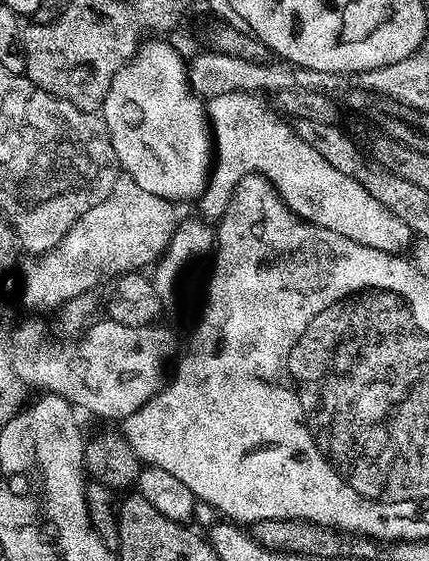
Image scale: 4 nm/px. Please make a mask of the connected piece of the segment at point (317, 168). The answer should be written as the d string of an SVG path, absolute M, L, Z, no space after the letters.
M219 91L218 96L206 104L212 133L212 167L206 188L196 200L203 213L198 212L207 221L221 220L228 210L234 188L243 176L257 174L270 182L283 202L301 220L324 226L324 230L336 230L336 234L344 234L344 238L352 238L352 242L372 246L372 250L398 254L409 249L412 244L409 226L392 209L385 208L375 193L364 190L364 186L348 174L340 174L332 162L301 140L293 127L262 100L265 99L261 95L252 92L224 94Z

